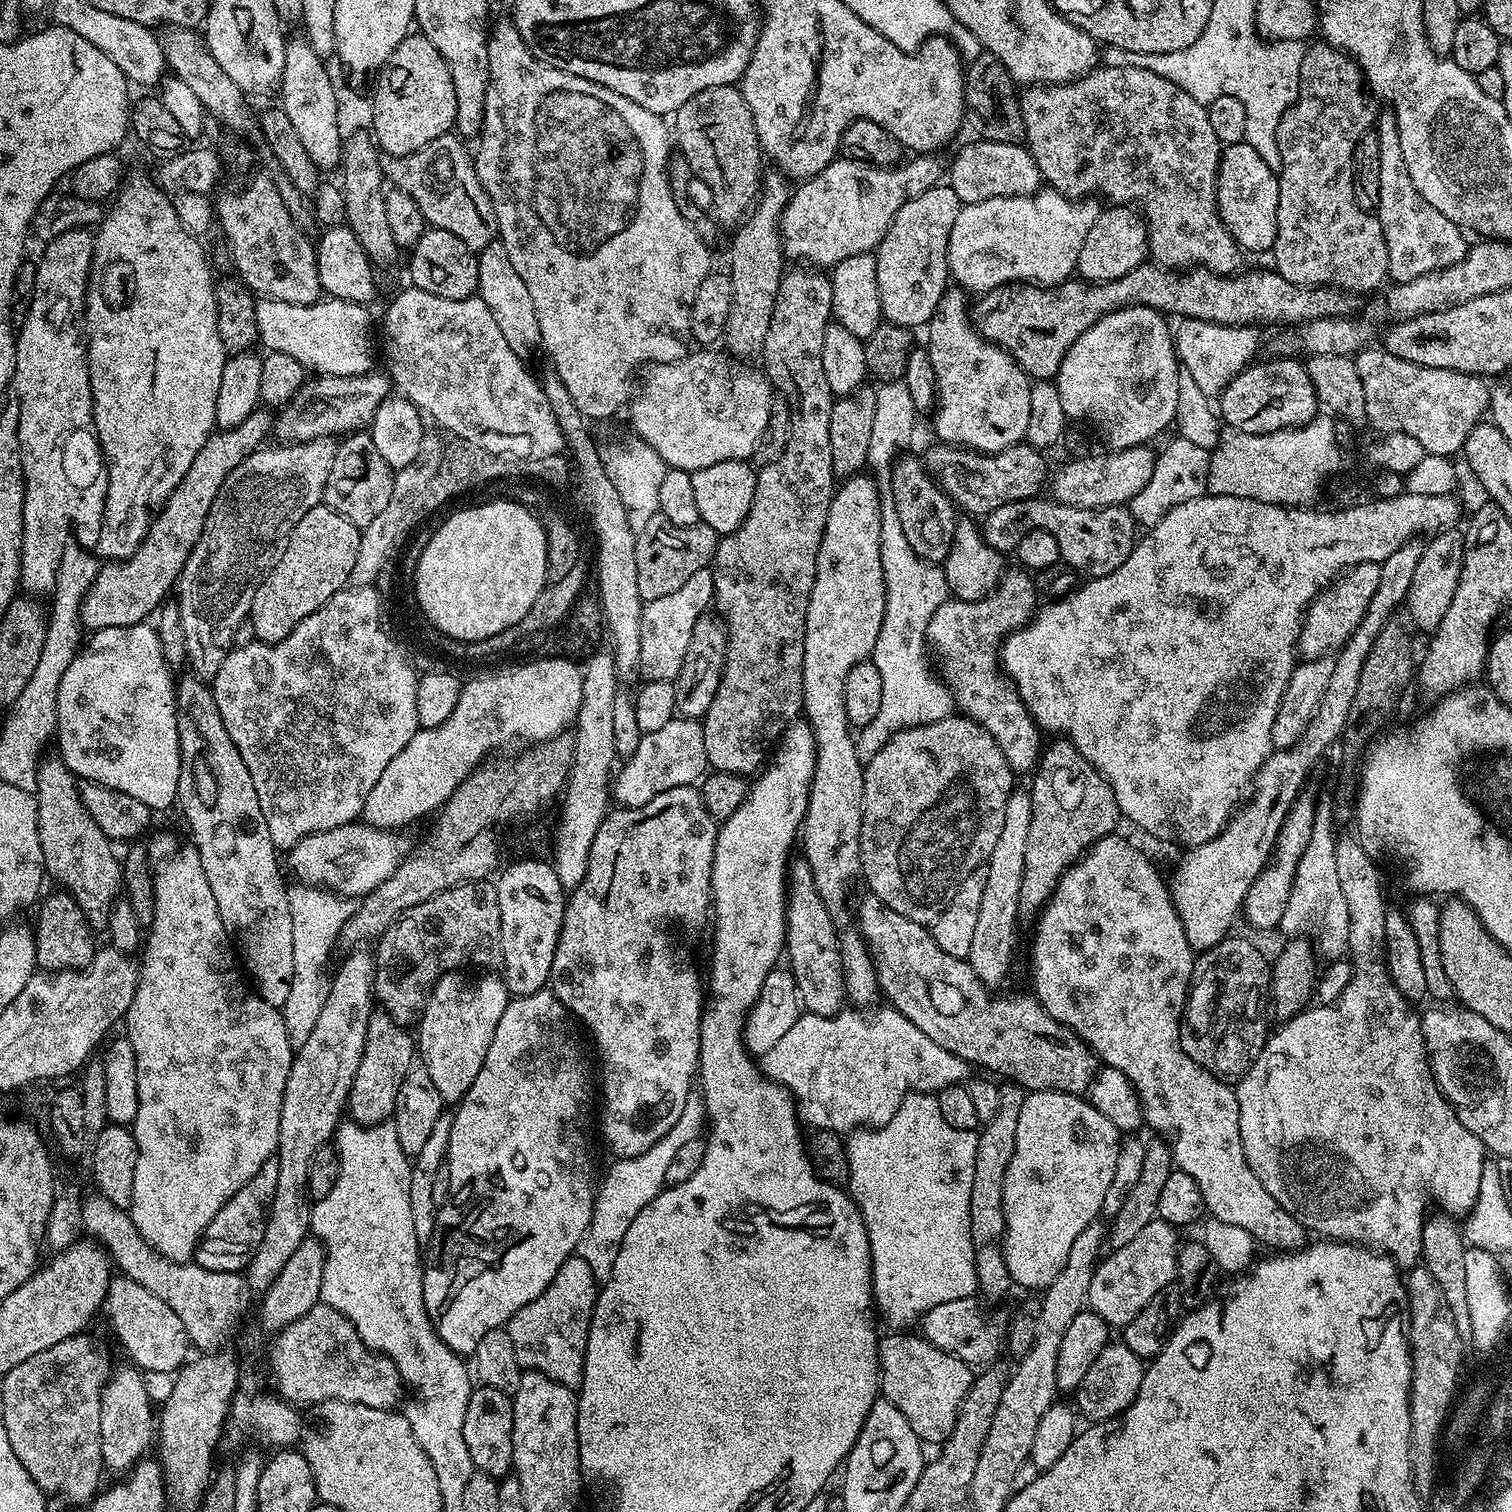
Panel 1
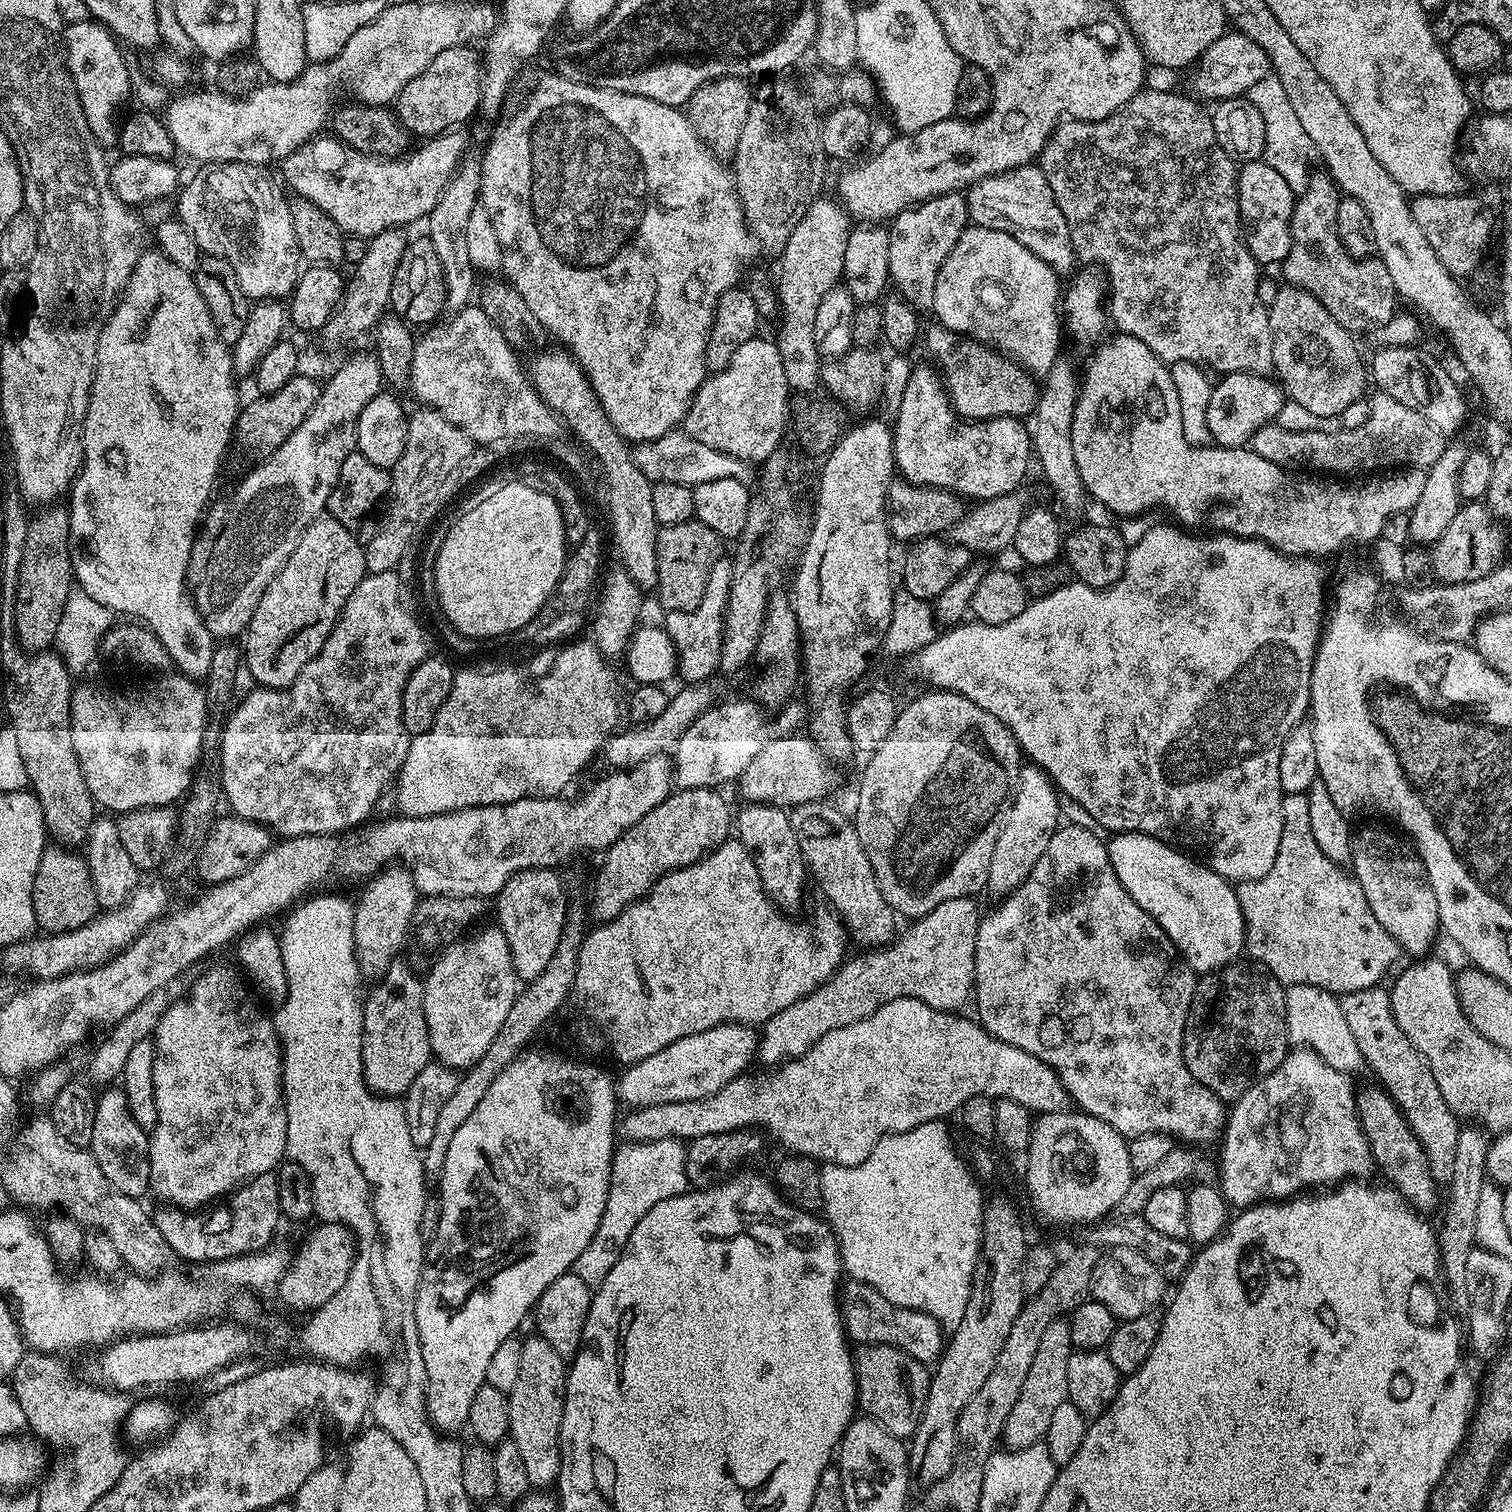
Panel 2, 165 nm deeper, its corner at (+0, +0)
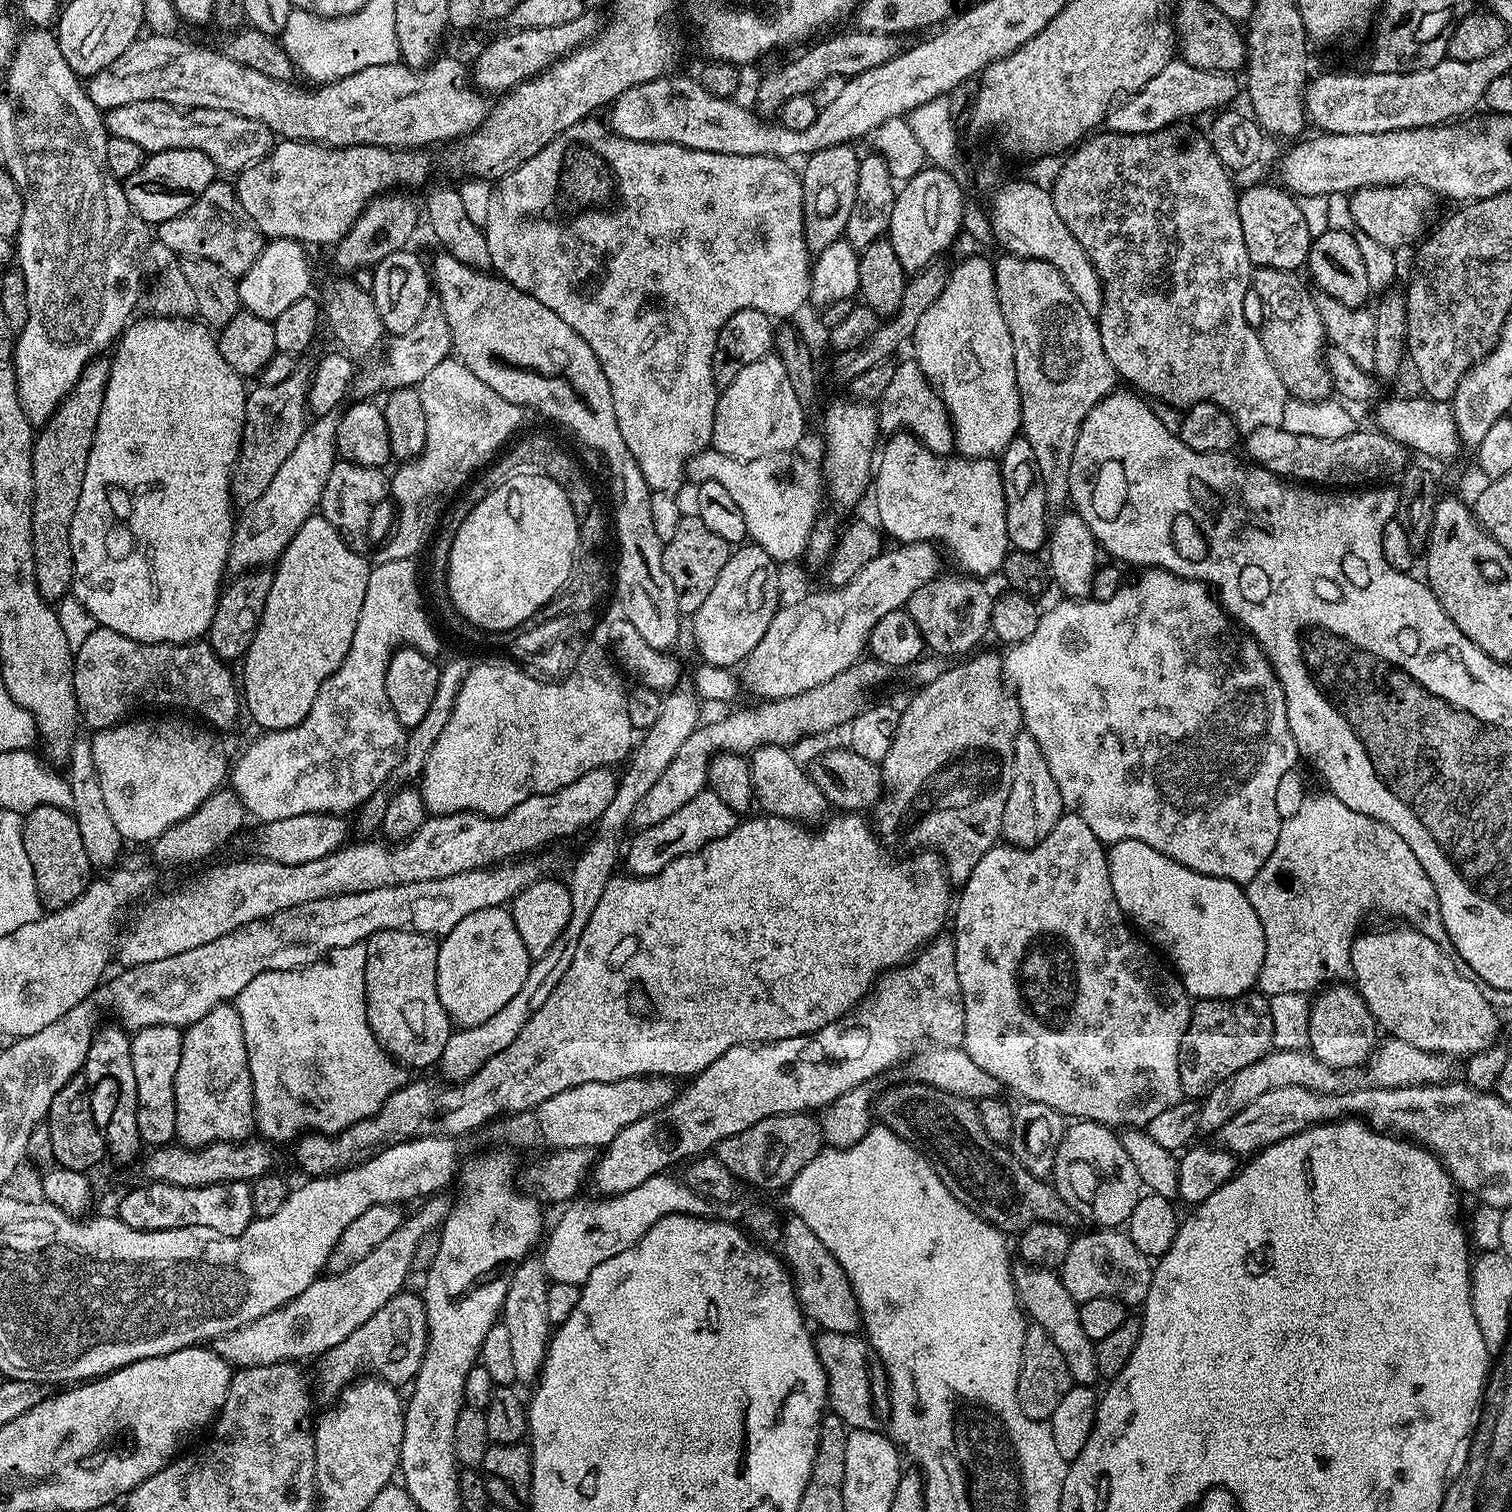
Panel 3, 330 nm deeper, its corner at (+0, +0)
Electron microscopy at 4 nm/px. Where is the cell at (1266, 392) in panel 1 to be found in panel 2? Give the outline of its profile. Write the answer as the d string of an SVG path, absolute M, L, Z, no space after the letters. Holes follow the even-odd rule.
M1230 372L1215 381L1206 409L1206 423L1221 448L1243 448L1258 429L1275 421L1286 403L1286 393L1275 379L1259 372Z

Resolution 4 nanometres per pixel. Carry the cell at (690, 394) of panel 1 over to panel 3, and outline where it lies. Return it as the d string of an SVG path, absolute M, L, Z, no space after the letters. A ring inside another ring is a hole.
M769 354L758 362L750 362L750 366L739 372L734 382L730 382L730 386L723 388L717 395L711 447L735 460L753 460L763 456L776 458L779 457L779 452L788 452L799 446L800 439L804 436L804 421L806 415L790 386L786 368L777 355Z

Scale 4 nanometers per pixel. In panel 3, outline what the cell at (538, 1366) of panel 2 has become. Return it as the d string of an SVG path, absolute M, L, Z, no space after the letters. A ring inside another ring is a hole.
M540 1258L523 1260L513 1270L508 1282L508 1293L504 1295L502 1309L502 1323L506 1326L506 1334L510 1334L510 1350L514 1354L514 1374L516 1380L535 1381L540 1374L540 1367L544 1365L544 1355L548 1352L548 1342L554 1331L553 1325L548 1322L548 1289L550 1281L544 1273L544 1261Z

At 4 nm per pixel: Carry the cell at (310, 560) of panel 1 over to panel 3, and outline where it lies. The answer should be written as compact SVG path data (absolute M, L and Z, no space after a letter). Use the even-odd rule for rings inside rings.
M313 514L302 522L298 534L294 534L274 565L270 594L262 610L262 622L242 661L242 700L257 729L273 732L298 726L298 722L302 722L302 718L310 712L322 682L342 664L342 658L346 658L350 650L354 630L358 630L362 602L366 598L370 564L344 540L347 539L333 524L326 522L324 516Z

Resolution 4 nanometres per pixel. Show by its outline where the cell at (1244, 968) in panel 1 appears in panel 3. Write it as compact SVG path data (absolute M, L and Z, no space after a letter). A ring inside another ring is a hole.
M1253 990L1242 996L1222 1000L1197 999L1192 1006L1190 1022L1184 1031L1178 1054L1180 1091L1188 1098L1207 1097L1218 1082L1226 1082L1230 1074L1246 1070L1273 1051L1269 997Z

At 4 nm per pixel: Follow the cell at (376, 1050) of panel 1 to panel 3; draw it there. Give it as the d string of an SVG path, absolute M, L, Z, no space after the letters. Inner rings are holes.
M399 928L374 933L366 942L366 947L368 953L364 971L364 1002L368 1025L376 1035L376 1041L405 1069L428 1068L431 1064L433 1067L454 1031L453 1021L444 1013L436 989L437 941L431 936L423 936L421 932Z

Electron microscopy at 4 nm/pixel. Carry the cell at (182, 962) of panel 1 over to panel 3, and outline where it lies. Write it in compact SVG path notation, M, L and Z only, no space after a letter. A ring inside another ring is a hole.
M228 1002L215 1004L202 1018L183 1029L180 1042L180 1061L174 1078L176 1099L175 1139L190 1148L202 1148L217 1142L243 1142L254 1132L252 1075L248 1069L246 1038L238 1010Z

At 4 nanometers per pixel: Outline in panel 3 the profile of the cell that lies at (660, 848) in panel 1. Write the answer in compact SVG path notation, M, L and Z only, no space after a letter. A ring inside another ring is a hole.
M710 790L699 792L690 802L686 802L686 806L682 806L682 810L674 810L674 814L670 814L670 818L658 822L658 826L639 829L639 831L635 833L636 837L634 837L629 844L627 841L627 871L633 876L653 876L654 874L658 874L663 868L670 866L670 862L674 862L678 858L682 858L691 852L698 851L702 846L706 846L712 840L728 836L730 830L735 828L737 823L737 813L732 812L730 806L726 806L726 802L722 802L722 798L718 798L718 794L714 794Z

